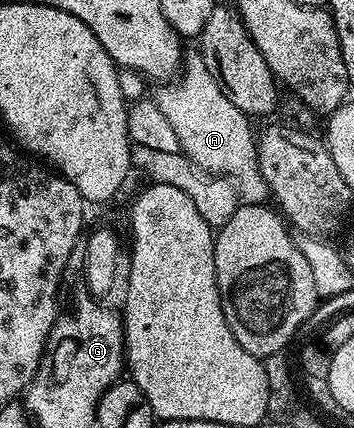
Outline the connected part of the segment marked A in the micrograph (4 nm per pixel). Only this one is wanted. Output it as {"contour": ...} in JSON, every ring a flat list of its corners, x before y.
{"contour":[[200,52,184,58,177,82,163,85,155,95,156,105,167,118,183,153,195,169,210,176,228,177,236,183,238,196,244,203,264,202,269,187,258,168,256,136,251,133,250,116,231,104,219,89]]}

